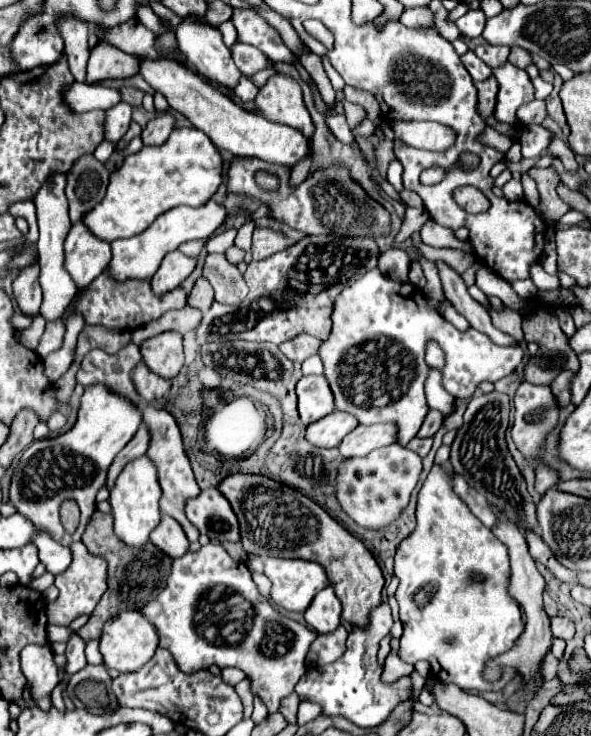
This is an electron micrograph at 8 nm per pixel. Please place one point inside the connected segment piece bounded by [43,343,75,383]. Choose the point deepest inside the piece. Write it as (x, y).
(56, 364)

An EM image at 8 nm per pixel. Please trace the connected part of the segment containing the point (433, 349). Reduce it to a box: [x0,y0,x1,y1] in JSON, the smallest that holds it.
[427,343,443,367]

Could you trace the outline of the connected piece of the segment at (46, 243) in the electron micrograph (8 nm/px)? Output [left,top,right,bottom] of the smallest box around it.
[33,175,77,321]

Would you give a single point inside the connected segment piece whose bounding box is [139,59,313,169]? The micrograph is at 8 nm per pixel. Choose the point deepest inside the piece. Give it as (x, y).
(245, 134)

